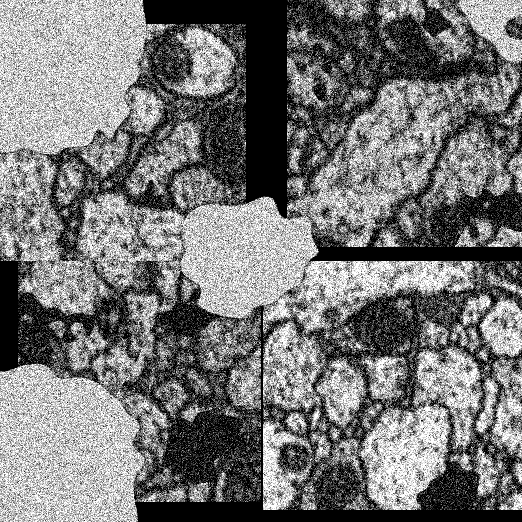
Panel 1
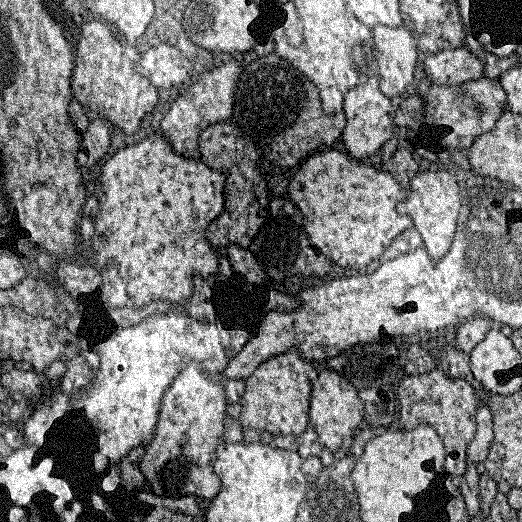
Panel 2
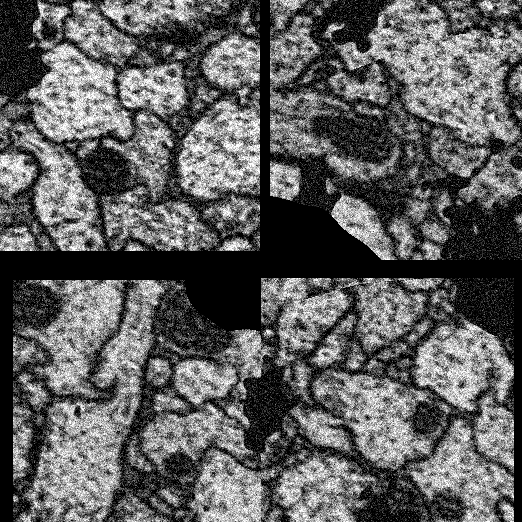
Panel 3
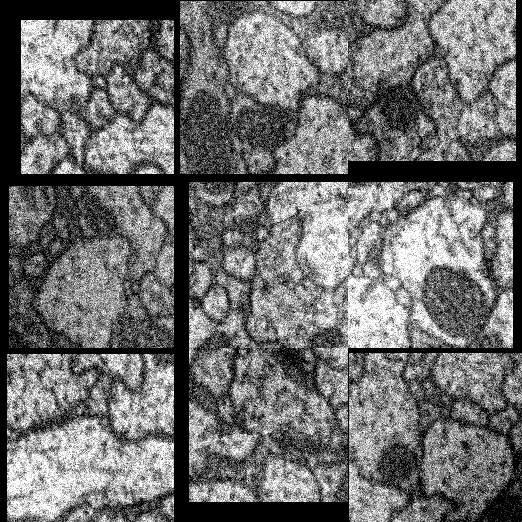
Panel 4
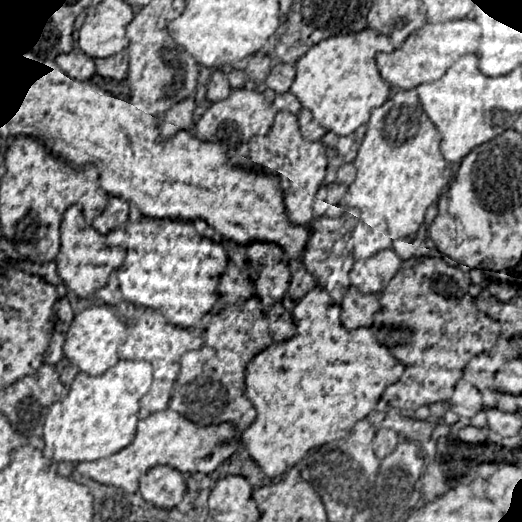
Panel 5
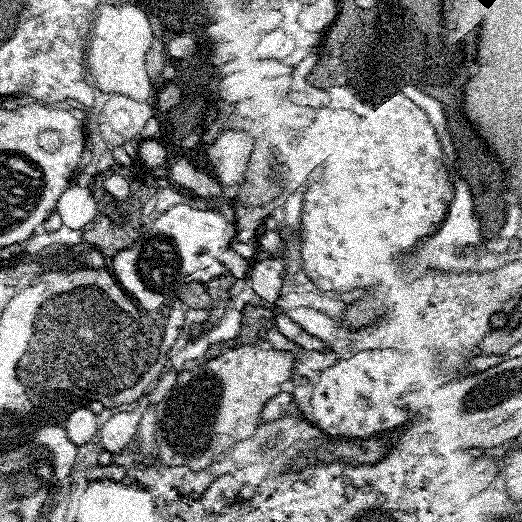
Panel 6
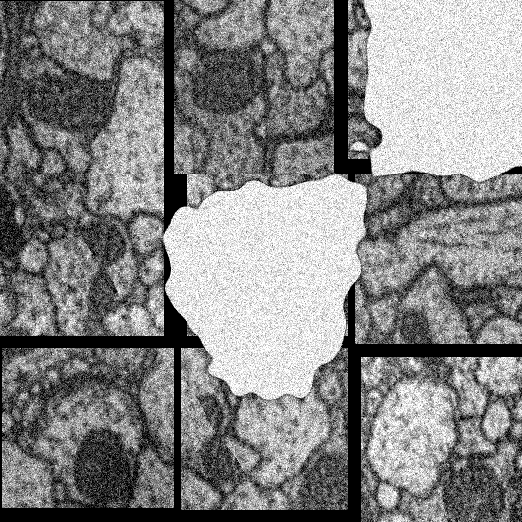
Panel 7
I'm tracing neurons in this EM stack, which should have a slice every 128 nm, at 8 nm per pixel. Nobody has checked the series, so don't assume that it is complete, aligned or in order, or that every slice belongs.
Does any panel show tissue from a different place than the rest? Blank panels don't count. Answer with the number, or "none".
6

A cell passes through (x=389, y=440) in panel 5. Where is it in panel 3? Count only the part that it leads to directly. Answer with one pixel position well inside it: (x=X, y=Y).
(x=367, y=109)

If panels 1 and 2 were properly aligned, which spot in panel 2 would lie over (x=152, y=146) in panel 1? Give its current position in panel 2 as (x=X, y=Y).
(x=176, y=105)

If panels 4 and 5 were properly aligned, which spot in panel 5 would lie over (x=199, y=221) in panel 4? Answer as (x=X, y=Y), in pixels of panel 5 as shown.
(x=441, y=438)

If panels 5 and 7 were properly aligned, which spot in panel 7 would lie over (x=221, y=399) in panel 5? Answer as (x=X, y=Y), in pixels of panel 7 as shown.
(x=209, y=101)

